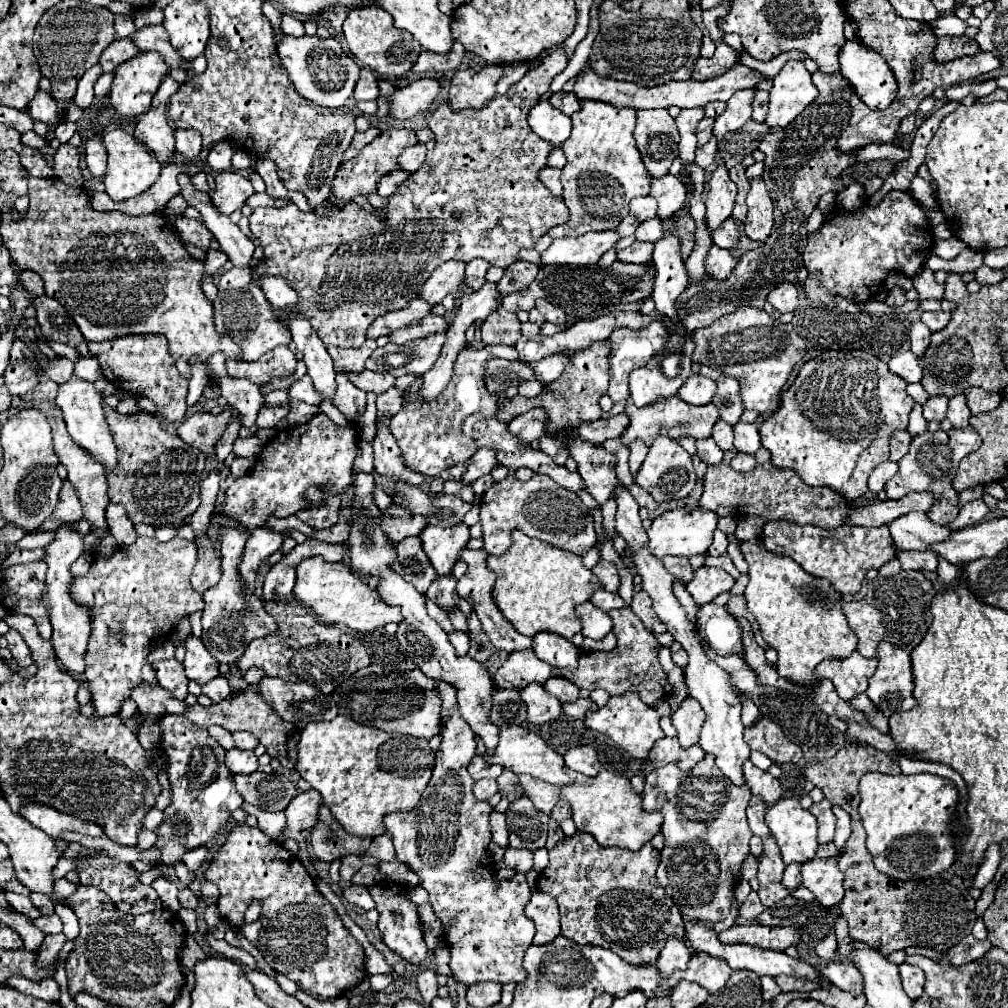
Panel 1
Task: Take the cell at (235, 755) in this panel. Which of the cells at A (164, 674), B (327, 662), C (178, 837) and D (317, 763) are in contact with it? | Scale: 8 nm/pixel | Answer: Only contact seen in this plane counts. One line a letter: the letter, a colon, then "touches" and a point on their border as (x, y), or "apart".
A: apart
B: apart
C: touches (225, 764)
D: apart

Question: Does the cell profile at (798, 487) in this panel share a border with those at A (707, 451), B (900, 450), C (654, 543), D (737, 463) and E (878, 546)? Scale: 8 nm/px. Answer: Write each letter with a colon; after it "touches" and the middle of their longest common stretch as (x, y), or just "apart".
A: touches (714, 464)
B: apart
C: touches (709, 510)
D: touches (743, 471)
E: touches (806, 524)

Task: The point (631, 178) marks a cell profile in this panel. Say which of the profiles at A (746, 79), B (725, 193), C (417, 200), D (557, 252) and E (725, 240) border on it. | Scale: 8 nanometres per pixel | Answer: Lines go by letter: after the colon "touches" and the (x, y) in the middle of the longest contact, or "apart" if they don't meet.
A: touches (609, 103)
B: apart
C: touches (564, 222)
D: touches (583, 234)
E: apart

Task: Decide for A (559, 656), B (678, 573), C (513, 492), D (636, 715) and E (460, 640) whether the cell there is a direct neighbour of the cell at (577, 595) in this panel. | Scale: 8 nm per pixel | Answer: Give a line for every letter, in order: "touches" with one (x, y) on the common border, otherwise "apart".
A: touches (552, 632)
B: apart
C: touches (535, 538)
D: apart
E: apart

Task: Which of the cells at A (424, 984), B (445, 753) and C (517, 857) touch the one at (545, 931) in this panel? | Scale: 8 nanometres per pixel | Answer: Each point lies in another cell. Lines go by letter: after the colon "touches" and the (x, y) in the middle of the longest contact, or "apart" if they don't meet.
A: apart
B: touches (530, 918)
C: apart

